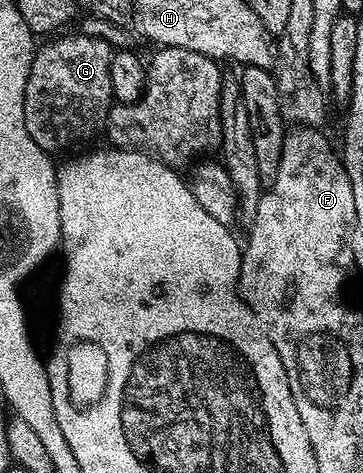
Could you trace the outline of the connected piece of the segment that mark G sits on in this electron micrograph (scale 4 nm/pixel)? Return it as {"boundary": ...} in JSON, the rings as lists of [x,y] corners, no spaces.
{"boundary":[[[78,33],[54,39],[34,52],[23,98],[25,129],[29,129],[29,137],[33,137],[36,145],[48,153],[75,147],[98,131],[100,134],[113,106],[109,81],[111,44]]]}

